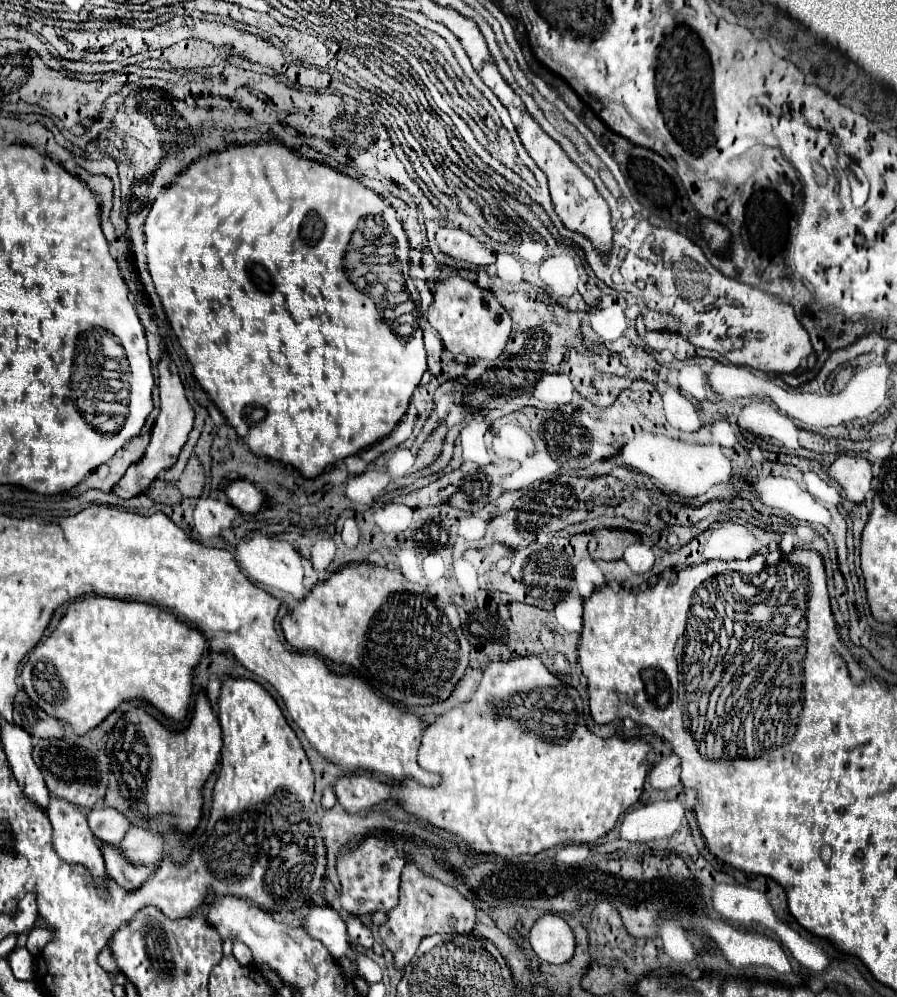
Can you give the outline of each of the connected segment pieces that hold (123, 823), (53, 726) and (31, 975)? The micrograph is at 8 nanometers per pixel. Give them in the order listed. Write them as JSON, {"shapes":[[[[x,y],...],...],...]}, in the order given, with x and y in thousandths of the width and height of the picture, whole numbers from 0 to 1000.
{"shapes":[[[[106,809],[97,817],[99,831],[108,844],[108,848],[130,848],[144,831],[144,821],[124,809]]],[[[21,691],[21,697],[17,697],[17,713],[14,721],[21,729],[26,729],[30,735],[39,739],[70,739],[70,731],[66,723],[61,723],[57,717],[52,717],[48,711],[43,711],[26,691]]],[[[28,950],[14,952],[8,960],[8,966],[19,982],[28,982],[28,984],[39,982],[39,960]]]]}

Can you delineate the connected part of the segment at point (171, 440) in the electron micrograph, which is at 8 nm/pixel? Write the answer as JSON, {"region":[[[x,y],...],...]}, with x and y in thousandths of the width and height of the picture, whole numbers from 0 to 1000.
{"region":[[[182,354],[182,360],[177,364],[177,398],[179,398],[179,414],[177,414],[177,418],[173,422],[173,428],[168,432],[168,444],[164,446],[159,460],[148,464],[142,470],[142,474],[126,488],[126,494],[135,501],[146,501],[146,498],[159,494],[177,478],[179,472],[193,468],[197,458],[200,458],[200,452],[206,446],[208,436],[215,428],[215,410],[208,404],[204,384],[197,376],[197,368],[195,368],[195,364],[191,362],[191,358],[186,354]]]}

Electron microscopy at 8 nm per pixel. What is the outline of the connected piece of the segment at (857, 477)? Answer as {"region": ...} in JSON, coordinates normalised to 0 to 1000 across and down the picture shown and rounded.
{"region":[[[935,456],[924,468],[922,476],[940,490],[942,501],[951,505],[962,505],[971,490],[971,464],[962,458]]]}

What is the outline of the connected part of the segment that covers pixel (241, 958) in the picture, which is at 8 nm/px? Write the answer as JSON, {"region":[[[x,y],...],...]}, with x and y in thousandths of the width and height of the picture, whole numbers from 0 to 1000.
{"region":[[[260,942],[260,960],[271,968],[280,968],[280,954],[273,946]]]}

